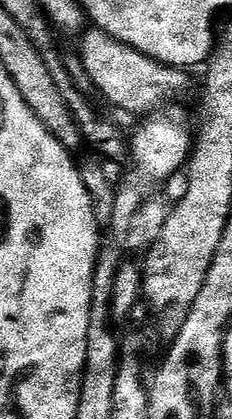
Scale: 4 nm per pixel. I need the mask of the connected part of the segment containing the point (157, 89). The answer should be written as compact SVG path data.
M96 29L87 31L80 36L81 67L85 70L86 77L93 82L94 89L111 106L145 117L150 113L160 112L162 110L160 107L164 103L179 98L188 89L190 75L188 70L157 63L151 57L123 45L123 41L102 31Z

